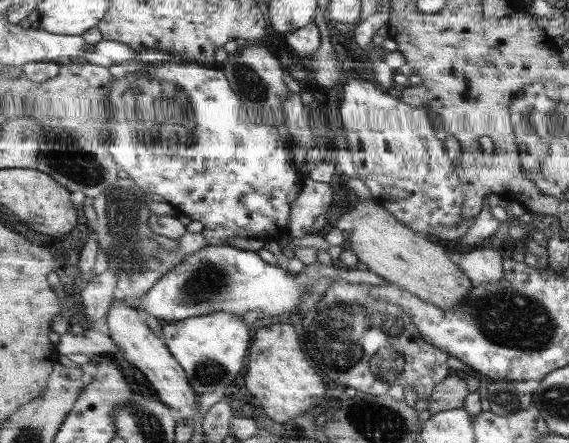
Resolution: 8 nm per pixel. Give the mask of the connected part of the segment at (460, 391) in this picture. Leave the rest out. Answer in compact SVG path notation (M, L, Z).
M454 374L440 383L429 398L430 416L453 408L462 408L464 397L468 394L465 380L460 380Z

